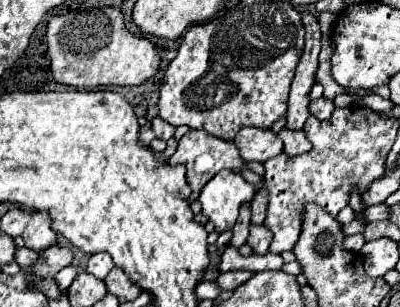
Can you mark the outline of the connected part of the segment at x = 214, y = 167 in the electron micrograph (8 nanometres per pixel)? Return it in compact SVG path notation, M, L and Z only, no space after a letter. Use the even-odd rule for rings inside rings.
M189 131L187 135L181 137L179 141L179 147L177 151L171 155L169 163L173 165L179 165L179 163L185 163L187 167L187 183L189 187L193 189L193 197L197 199L201 189L205 187L205 183L215 177L221 169L233 169L233 171L239 171L239 175L243 175L245 181L249 181L251 185L255 185L255 189L261 189L261 177L257 173L253 173L251 169L247 169L247 163L241 159L239 155L239 149L235 147L233 141L223 141L223 139L215 139L215 137L209 137L205 131Z

